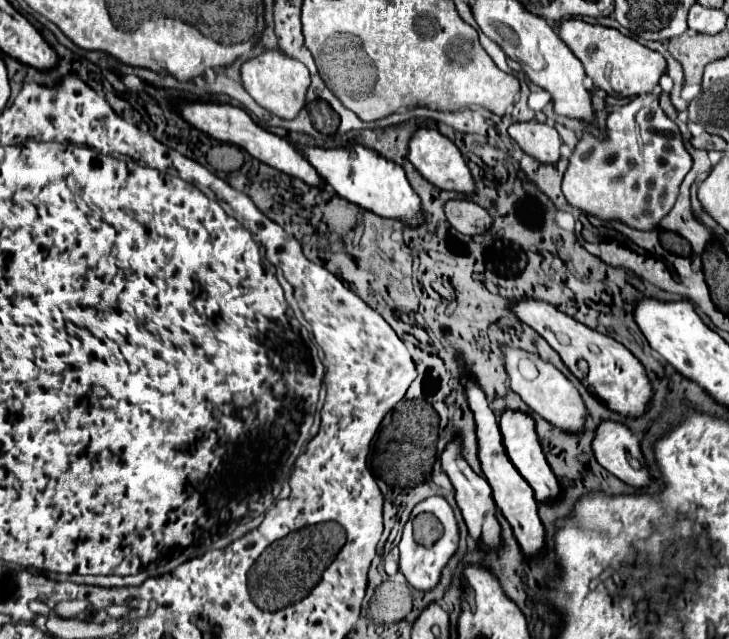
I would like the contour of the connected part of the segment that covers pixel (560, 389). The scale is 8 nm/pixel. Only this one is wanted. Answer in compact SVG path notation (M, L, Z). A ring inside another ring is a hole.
M502 345L500 349L504 355L504 365L510 377L512 391L516 391L534 413L542 415L554 427L560 427L564 431L580 431L584 427L586 407L582 403L582 397L576 387L552 363L546 363L544 359L538 359L538 355L528 355L528 351L518 351L514 347Z

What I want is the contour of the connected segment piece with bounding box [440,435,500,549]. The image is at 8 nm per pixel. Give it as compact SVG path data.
M456 435L456 437L446 445L444 453L440 455L440 463L442 463L444 473L448 475L448 479L450 479L452 485L454 485L456 503L458 503L458 507L460 507L460 511L462 511L462 517L464 517L464 521L466 521L466 525L468 525L470 535L472 535L478 543L486 545L488 549L496 549L496 547L500 545L500 525L498 525L498 521L496 521L496 517L494 517L496 505L494 505L494 499L492 499L492 489L490 489L488 481L486 481L484 477L476 475L476 473L472 471L472 467L468 465L468 461L464 459L464 455L462 455L462 437L460 437L460 435Z

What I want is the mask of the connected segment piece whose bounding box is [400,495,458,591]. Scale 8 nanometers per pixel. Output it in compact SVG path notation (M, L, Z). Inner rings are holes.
M438 495L428 497L428 499L420 501L420 503L414 507L414 511L412 511L412 515L410 515L410 519L408 519L406 527L404 527L404 535L402 535L402 541L400 541L400 571L404 573L404 577L408 579L408 583L410 583L414 589L428 591L428 589L436 587L436 583L438 583L438 579L440 579L440 569L442 569L442 567L446 565L446 561L452 557L452 553L456 551L456 547L458 547L458 525L456 525L452 507L448 505L448 501L446 501L444 497L438 497ZM418 513L432 513L432 515L440 521L440 525L442 525L442 535L436 539L436 543L432 543L432 545L422 545L422 543L416 541L412 521L414 521L414 517L416 517Z

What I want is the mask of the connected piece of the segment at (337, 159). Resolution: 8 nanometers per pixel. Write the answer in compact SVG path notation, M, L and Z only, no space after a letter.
M351 143L346 150L354 159L350 159L342 149L324 149L316 145L298 145L296 149L306 157L306 161L310 161L310 165L314 165L322 181L350 203L356 203L388 219L400 219L408 225L420 225L424 221L420 197L412 191L404 169L394 161L378 155L374 149L368 149L360 143Z

